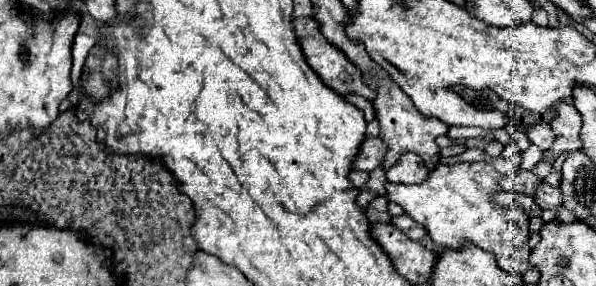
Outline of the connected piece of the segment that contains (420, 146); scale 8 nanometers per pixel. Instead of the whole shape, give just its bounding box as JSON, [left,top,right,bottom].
[372,67,448,169]

